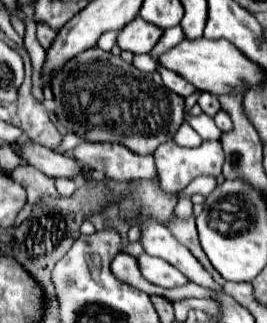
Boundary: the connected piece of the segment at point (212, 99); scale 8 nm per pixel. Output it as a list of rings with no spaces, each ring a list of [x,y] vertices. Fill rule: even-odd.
[[[202,93],[200,99],[198,99],[198,105],[200,105],[202,111],[204,111],[206,115],[210,115],[210,117],[216,115],[218,109],[220,109],[220,101],[218,101],[218,97],[212,95],[212,93]]]

